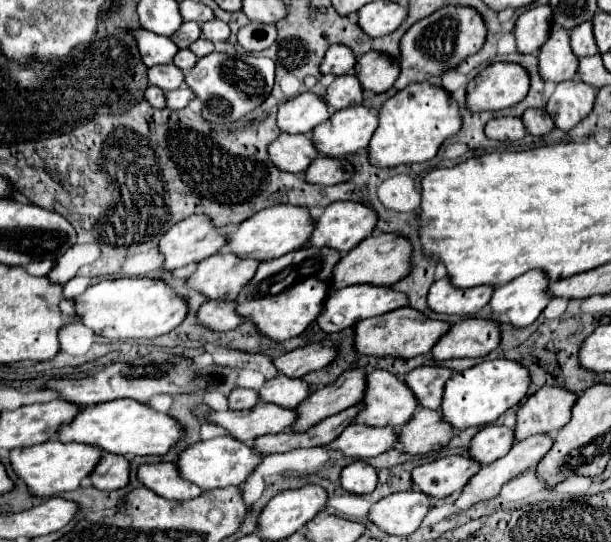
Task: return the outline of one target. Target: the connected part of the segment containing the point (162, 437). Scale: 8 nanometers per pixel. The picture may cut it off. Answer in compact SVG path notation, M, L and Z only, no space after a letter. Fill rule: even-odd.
M115 399L115 401L107 401L107 403L87 407L83 411L79 411L71 423L61 425L59 433L57 433L57 439L61 443L75 441L75 443L83 443L83 445L93 445L93 447L97 447L101 451L115 453L115 455L163 455L181 437L183 437L183 429L175 419L171 419L165 413L157 413L157 411L153 411L153 409L141 405L139 401L133 401L133 399Z

